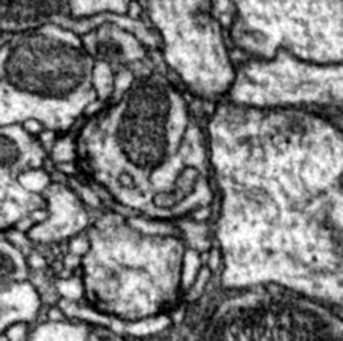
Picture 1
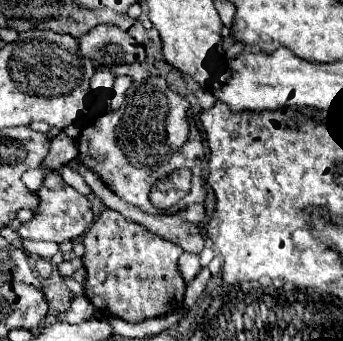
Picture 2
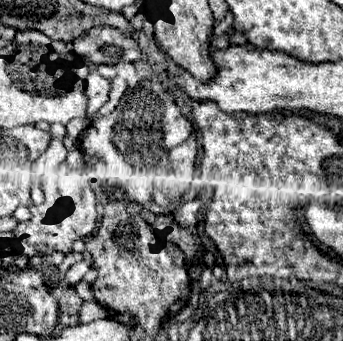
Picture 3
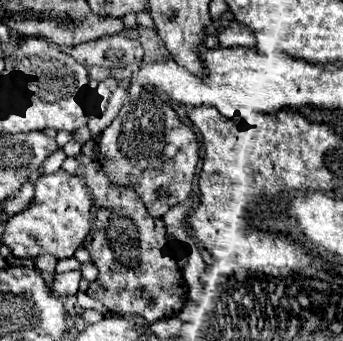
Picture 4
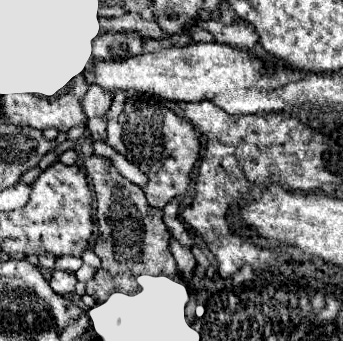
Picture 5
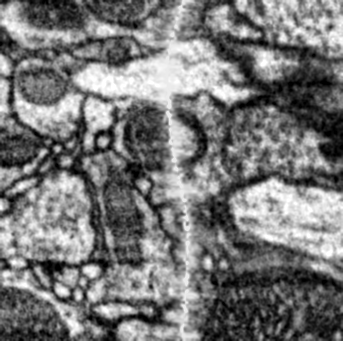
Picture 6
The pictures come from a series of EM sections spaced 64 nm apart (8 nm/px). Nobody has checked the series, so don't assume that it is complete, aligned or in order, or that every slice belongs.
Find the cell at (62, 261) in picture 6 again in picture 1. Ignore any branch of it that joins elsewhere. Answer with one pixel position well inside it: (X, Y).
(67, 217)

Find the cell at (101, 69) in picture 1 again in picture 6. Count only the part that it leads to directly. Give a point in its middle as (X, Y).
(100, 116)

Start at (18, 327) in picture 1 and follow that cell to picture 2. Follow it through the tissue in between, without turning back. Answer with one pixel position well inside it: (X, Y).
(21, 339)

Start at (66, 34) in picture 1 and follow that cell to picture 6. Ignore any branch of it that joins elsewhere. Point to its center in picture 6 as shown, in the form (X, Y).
(42, 96)

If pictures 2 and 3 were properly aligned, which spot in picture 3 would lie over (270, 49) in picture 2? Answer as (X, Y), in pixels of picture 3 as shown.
(266, 49)

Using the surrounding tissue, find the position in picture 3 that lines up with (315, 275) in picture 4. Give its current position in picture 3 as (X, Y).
(318, 279)

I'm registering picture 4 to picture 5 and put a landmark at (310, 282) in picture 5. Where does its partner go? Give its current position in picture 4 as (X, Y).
(311, 278)

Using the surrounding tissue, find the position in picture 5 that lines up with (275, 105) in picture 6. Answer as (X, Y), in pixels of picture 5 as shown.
(275, 110)

